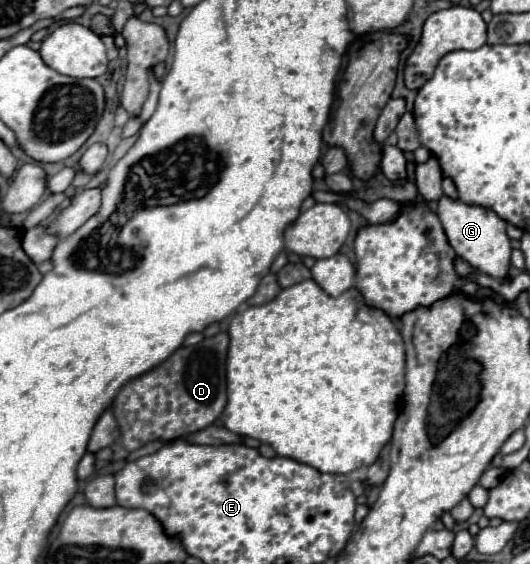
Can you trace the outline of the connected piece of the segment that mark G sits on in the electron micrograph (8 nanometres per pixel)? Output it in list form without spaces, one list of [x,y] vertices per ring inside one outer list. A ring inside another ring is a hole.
[[[443,195],[437,201],[437,215],[447,231],[451,247],[457,251],[461,259],[465,259],[477,271],[491,275],[495,279],[505,279],[509,273],[509,259],[511,259],[511,239],[505,233],[507,223],[493,211],[481,205],[467,205],[459,199],[451,199]]]

